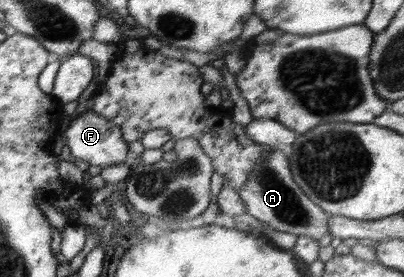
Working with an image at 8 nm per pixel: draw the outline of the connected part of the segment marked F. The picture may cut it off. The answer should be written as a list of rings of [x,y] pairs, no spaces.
[[[92,110],[72,120],[63,139],[75,158],[93,167],[113,167],[127,160],[128,143],[117,125]]]

